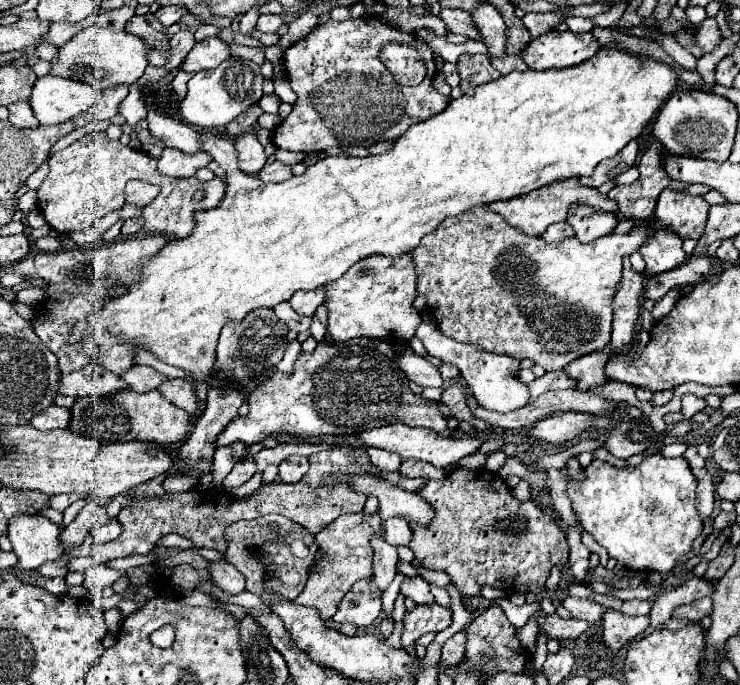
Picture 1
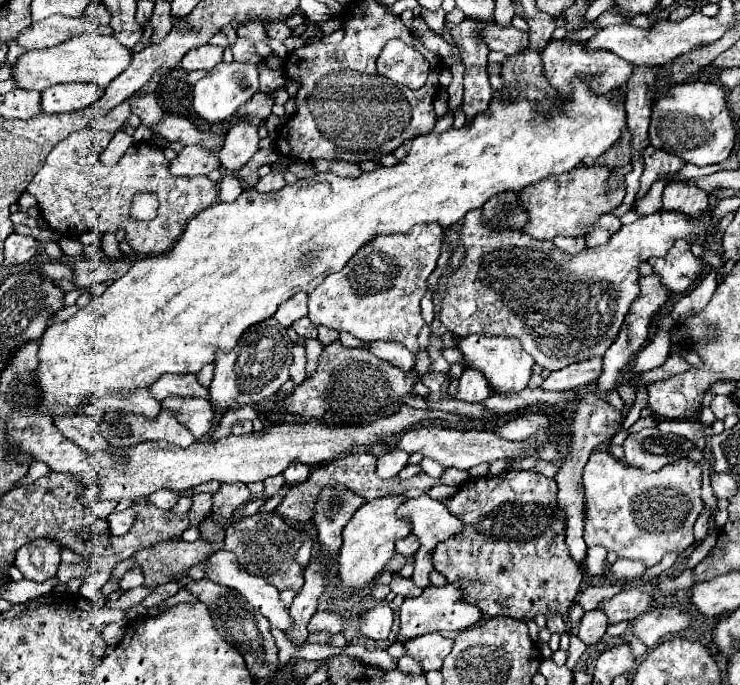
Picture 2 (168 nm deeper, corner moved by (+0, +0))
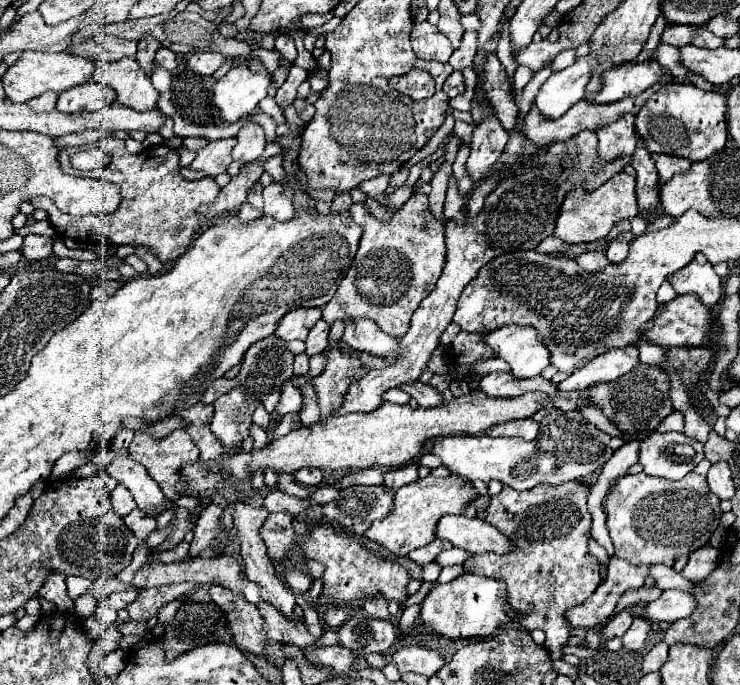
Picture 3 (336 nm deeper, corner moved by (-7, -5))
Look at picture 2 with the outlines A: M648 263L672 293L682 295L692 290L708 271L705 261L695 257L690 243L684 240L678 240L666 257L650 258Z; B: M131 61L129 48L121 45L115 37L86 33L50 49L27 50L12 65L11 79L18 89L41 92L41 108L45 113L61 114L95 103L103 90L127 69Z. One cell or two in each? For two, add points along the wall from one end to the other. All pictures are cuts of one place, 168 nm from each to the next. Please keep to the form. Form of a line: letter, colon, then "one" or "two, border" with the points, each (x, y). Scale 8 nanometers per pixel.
A: one
B: two, border (102, 90), (91, 81), (74, 81), (52, 84), (41, 92)

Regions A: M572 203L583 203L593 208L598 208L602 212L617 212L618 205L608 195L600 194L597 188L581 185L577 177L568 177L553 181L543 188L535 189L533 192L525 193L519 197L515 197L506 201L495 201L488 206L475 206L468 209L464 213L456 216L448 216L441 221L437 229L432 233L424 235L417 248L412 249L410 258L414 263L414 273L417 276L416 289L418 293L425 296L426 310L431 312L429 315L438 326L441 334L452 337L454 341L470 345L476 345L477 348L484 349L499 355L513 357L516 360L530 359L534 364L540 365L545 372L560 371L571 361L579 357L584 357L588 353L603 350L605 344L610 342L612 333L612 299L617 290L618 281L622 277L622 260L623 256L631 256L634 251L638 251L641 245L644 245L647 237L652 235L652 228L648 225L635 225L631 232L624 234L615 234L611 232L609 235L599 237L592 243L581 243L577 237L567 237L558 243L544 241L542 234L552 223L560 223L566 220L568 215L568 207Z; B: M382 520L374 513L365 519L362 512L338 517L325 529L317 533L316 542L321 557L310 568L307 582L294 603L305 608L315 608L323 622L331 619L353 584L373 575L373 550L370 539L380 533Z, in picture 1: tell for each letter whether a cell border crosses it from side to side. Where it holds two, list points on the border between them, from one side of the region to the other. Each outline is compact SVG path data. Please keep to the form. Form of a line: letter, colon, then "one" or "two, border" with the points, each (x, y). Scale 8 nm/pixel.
A: two, border (487, 208), (498, 213), (514, 228), (527, 234), (541, 236)
B: one

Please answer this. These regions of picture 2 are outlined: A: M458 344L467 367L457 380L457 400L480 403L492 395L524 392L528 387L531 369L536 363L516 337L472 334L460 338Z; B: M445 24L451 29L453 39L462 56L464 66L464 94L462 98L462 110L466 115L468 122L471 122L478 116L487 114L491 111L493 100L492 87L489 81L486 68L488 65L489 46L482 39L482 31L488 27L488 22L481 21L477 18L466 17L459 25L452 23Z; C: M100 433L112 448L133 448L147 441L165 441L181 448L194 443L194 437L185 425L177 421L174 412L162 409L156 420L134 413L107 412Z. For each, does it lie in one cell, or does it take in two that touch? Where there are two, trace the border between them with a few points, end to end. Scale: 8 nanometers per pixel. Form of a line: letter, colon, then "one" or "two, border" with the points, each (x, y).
A: two, border (467, 367), (479, 370), (495, 393)
B: one
C: one

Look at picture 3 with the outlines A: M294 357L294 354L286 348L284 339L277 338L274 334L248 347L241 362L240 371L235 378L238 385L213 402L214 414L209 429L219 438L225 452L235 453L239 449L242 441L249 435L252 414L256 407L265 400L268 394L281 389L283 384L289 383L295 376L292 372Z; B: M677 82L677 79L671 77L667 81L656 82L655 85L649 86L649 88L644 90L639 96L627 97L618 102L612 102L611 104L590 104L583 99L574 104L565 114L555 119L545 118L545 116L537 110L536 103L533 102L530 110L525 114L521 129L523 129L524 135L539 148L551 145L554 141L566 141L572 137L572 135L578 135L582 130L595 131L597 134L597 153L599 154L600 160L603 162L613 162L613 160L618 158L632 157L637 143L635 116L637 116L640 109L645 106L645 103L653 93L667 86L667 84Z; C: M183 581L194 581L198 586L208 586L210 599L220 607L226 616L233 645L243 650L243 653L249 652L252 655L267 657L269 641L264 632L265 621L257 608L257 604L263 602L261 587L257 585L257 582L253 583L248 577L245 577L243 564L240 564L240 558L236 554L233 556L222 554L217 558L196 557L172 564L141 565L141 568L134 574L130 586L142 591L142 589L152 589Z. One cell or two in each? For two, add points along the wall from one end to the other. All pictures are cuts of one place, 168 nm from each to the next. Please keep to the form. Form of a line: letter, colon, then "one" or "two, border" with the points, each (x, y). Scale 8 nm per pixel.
A: one
B: two, border (634, 116), (631, 113), (625, 112), (612, 123), (594, 130)
C: two, border (208, 586), (217, 584), (227, 587), (235, 593), (241, 593), (256, 605)

